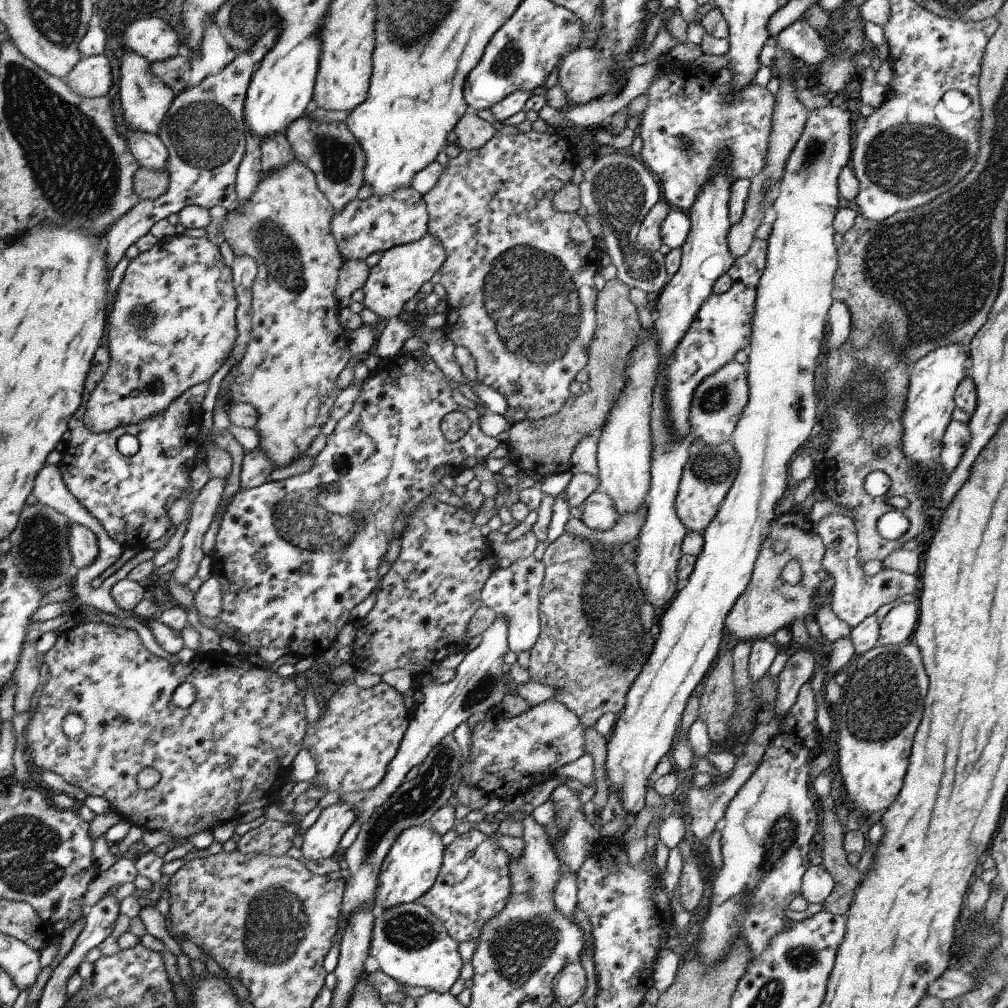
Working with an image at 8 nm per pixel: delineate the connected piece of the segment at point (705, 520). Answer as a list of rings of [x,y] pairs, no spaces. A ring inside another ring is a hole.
[[[726,440],[718,446],[700,448],[699,452],[689,456],[681,476],[678,494],[674,500],[676,514],[687,530],[703,533],[716,516],[720,502],[724,500],[740,468],[740,456],[736,454],[732,442]]]

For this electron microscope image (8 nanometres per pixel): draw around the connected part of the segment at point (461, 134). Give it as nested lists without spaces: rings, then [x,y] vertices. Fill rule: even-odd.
[[[468,110],[454,127],[457,144],[464,150],[482,148],[496,134],[498,126],[480,118],[473,110]]]

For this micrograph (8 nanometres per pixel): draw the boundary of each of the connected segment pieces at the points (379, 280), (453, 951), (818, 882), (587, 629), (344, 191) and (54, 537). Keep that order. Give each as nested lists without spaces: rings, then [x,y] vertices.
[[[428,233],[416,242],[394,246],[390,250],[386,250],[378,264],[369,268],[368,280],[362,288],[365,308],[377,314],[381,321],[398,317],[404,310],[404,304],[416,297],[422,285],[440,270],[445,258],[444,248],[440,241]]]
[[[418,901],[410,904],[401,904],[386,908],[380,916],[374,919],[372,940],[370,941],[369,954],[376,958],[380,965],[379,970],[387,974],[392,980],[408,986],[422,986],[428,991],[440,994],[449,992],[452,985],[460,978],[460,970],[464,962],[458,952],[458,942],[446,932],[439,918],[436,918],[426,906]]]
[[[809,865],[802,876],[801,895],[810,904],[823,903],[832,894],[834,886],[832,875],[824,865]]]
[[[564,532],[548,545],[542,560],[545,575],[540,590],[541,630],[530,650],[528,674],[534,682],[558,690],[553,700],[572,710],[587,729],[603,714],[618,714],[624,708],[626,693],[652,652],[655,638],[650,628],[657,622],[656,609],[644,598],[635,562],[624,558],[616,546],[590,543],[586,538]]]
[[[311,105],[300,118],[296,118],[292,125],[284,132],[290,143],[296,160],[308,166],[318,179],[318,187],[331,201],[335,210],[344,210],[348,202],[354,201],[358,196],[358,190],[364,182],[364,158],[363,147],[360,142],[348,130],[345,121],[320,122],[310,117],[314,107]]]
[[[38,501],[36,504],[26,504],[20,512],[18,526],[14,528],[10,542],[10,556],[19,567],[24,578],[34,581],[42,590],[51,592],[60,586],[71,586],[74,581],[75,569],[70,552],[70,520],[67,516]]]

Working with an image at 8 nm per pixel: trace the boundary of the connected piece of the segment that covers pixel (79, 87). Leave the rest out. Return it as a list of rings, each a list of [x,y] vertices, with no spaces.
[[[105,55],[85,57],[66,76],[65,81],[76,93],[86,98],[108,95],[112,86],[112,66]]]

